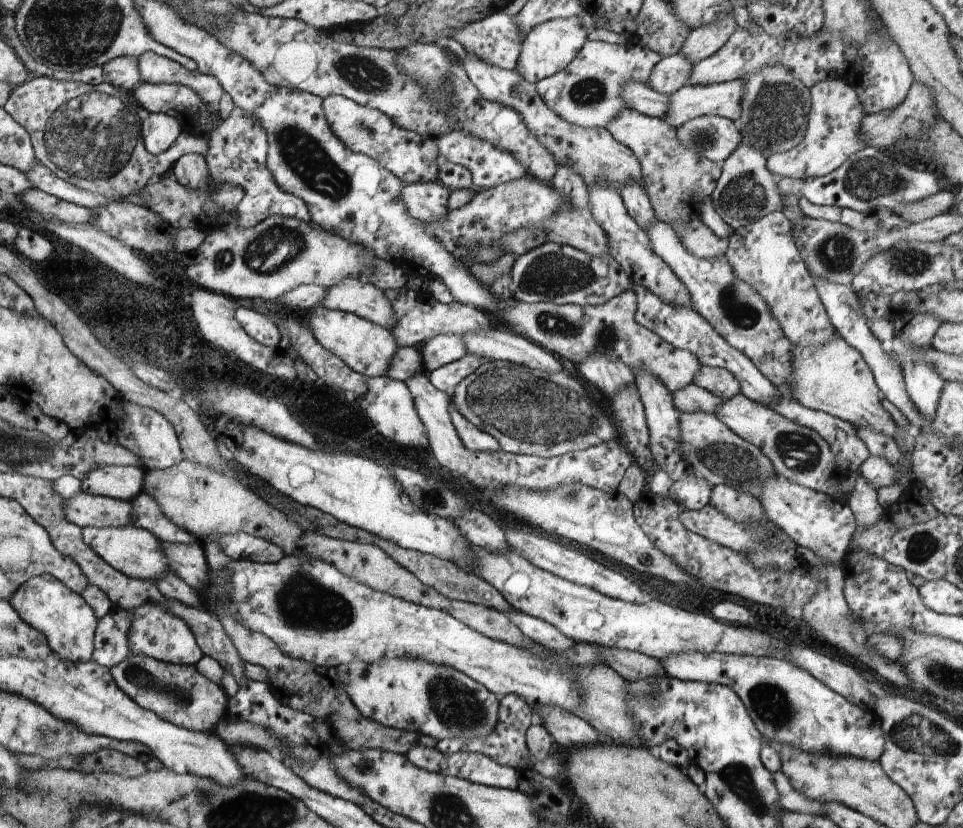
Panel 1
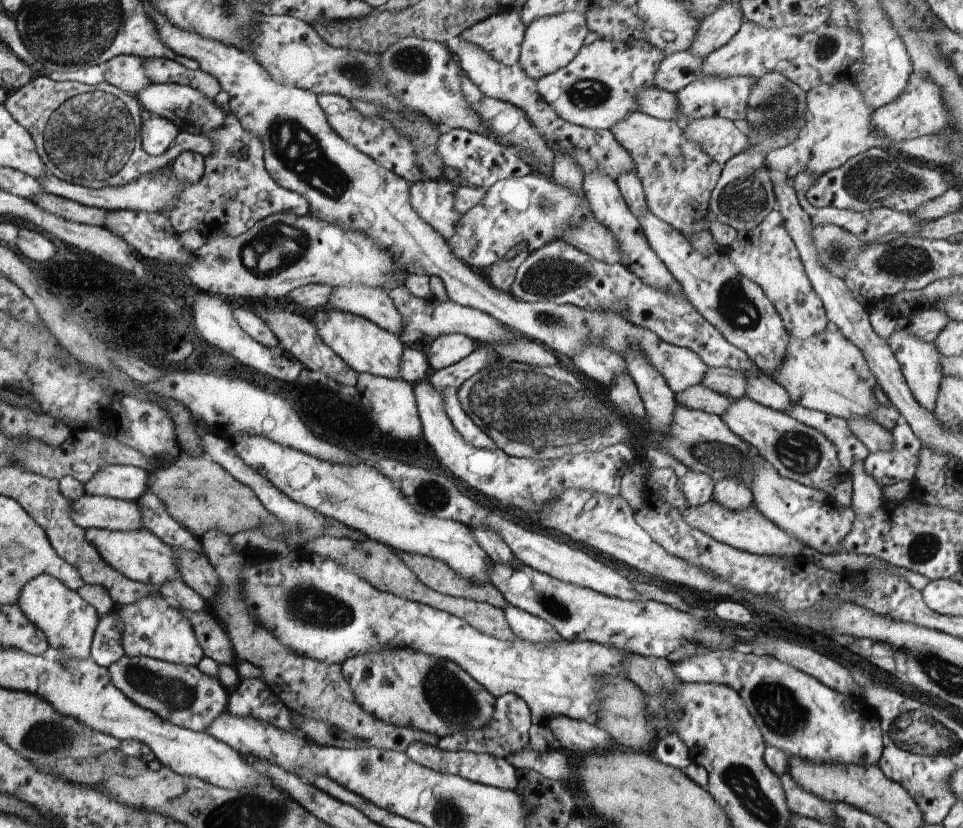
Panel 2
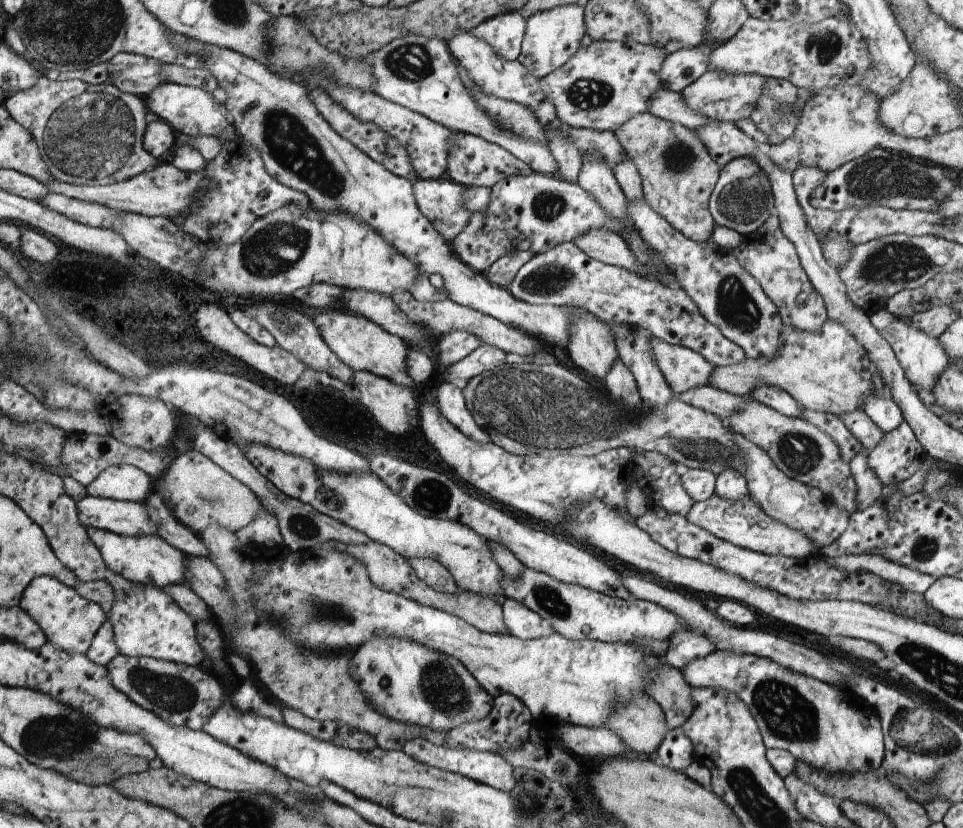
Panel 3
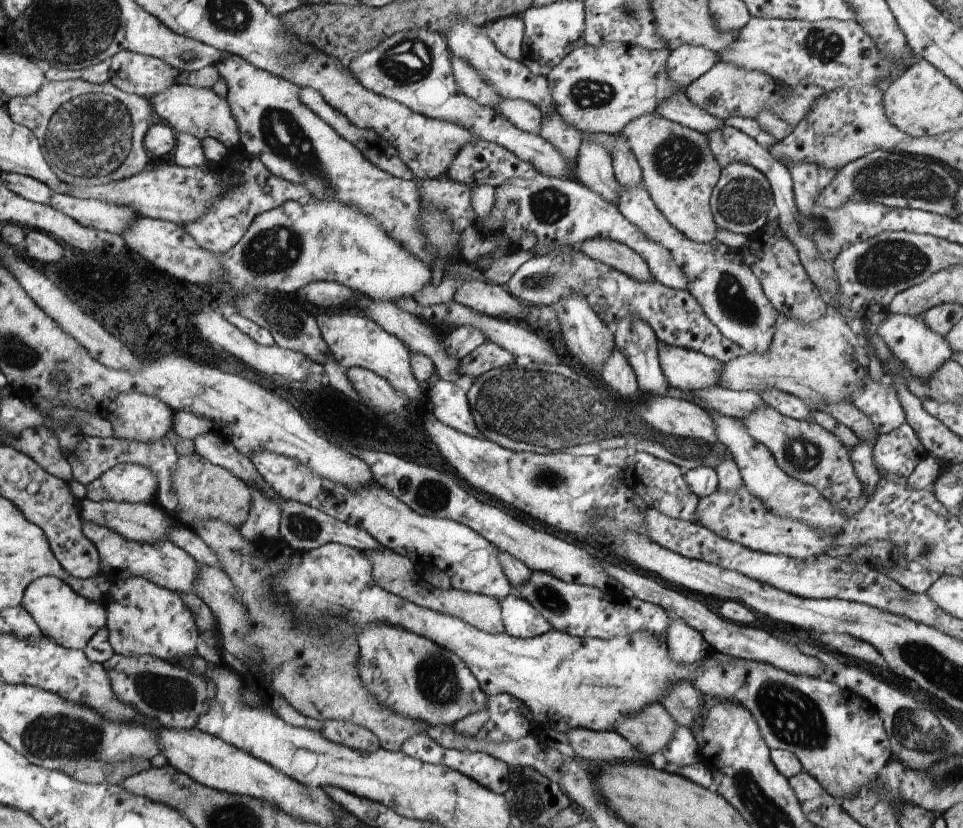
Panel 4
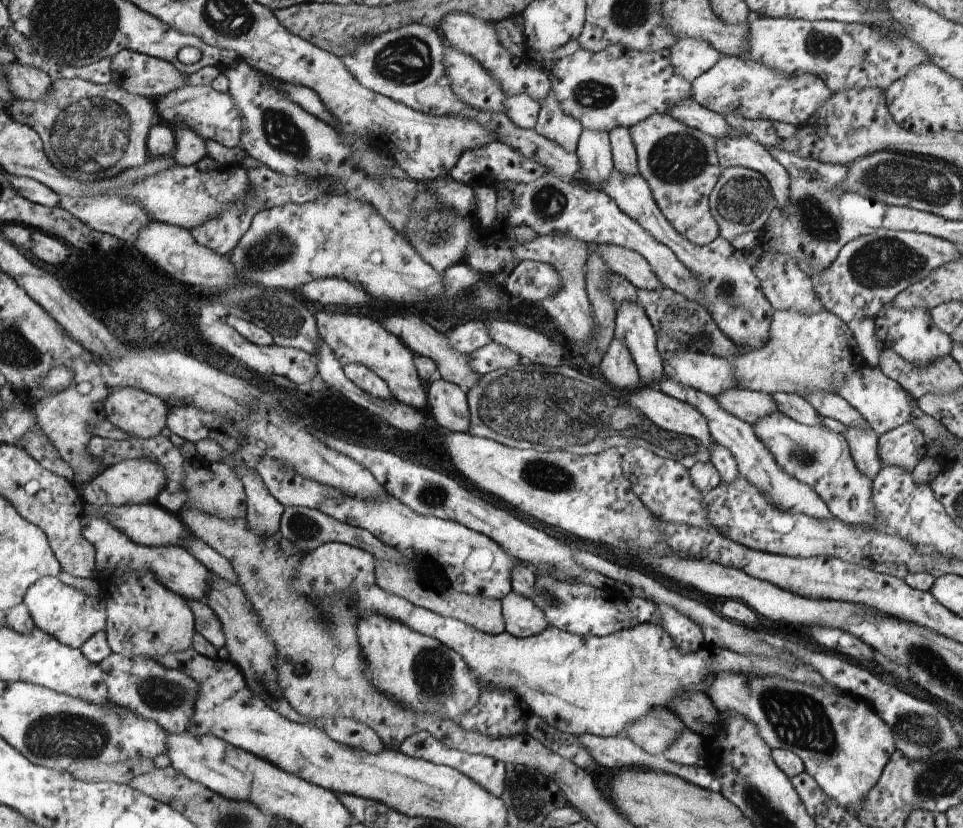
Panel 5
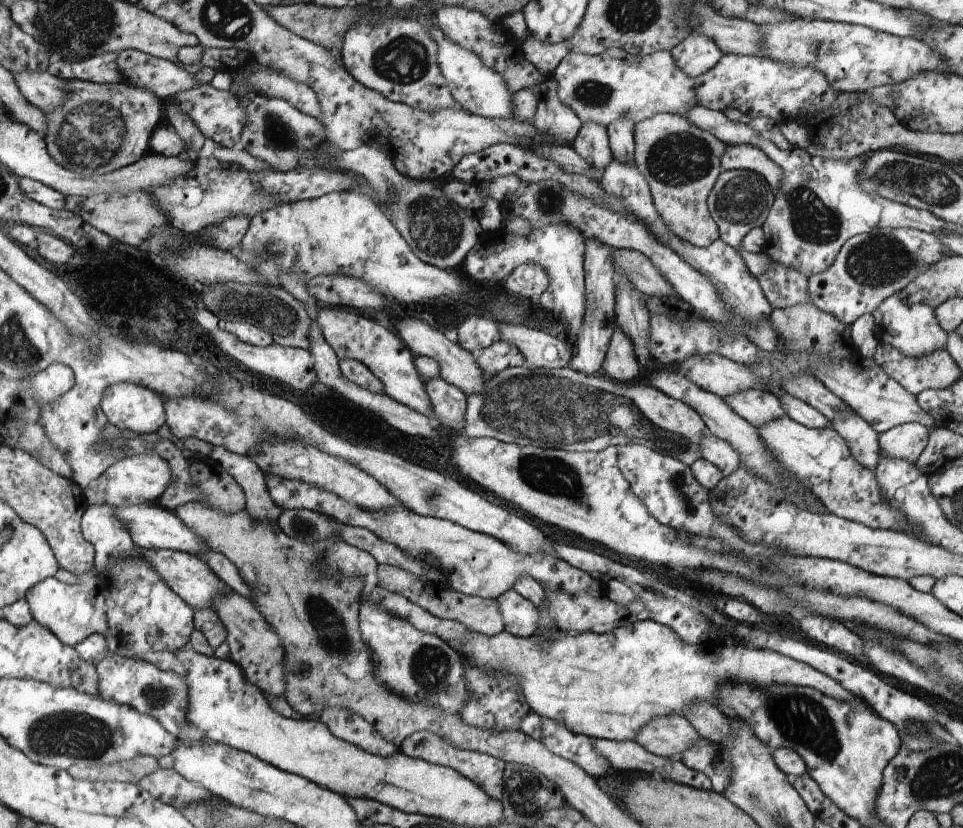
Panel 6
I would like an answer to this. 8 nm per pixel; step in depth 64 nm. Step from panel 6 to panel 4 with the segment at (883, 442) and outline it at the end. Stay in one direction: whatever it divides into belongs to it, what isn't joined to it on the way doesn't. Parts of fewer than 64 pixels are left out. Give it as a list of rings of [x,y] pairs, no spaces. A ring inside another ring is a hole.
[[[905,422],[891,432],[878,435],[872,447],[873,464],[875,464],[880,476],[883,476],[883,474],[897,474],[899,478],[907,478],[913,472],[917,463],[927,456],[926,450],[915,436],[915,431]]]

